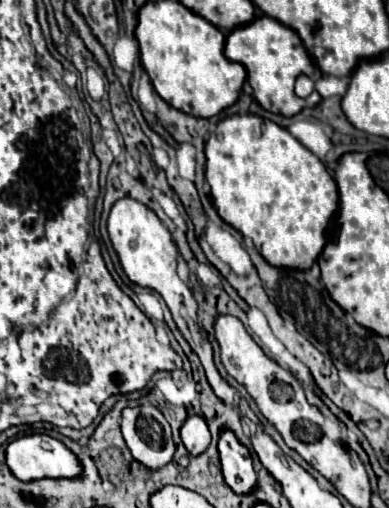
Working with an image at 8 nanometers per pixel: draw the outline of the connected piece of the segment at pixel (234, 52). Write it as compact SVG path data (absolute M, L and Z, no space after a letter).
M260 16L260 18L254 18L250 24L232 30L226 38L224 54L228 60L238 62L246 68L246 74L248 74L246 80L254 90L256 102L264 110L282 114L282 116L294 116L304 106L318 104L318 100L320 100L318 94L310 94L306 100L298 98L294 94L294 82L300 74L306 74L312 80L316 80L322 76L322 72L318 72L316 64L310 60L298 34L294 30L286 28L284 24L280 24L278 20L274 20L270 16Z

